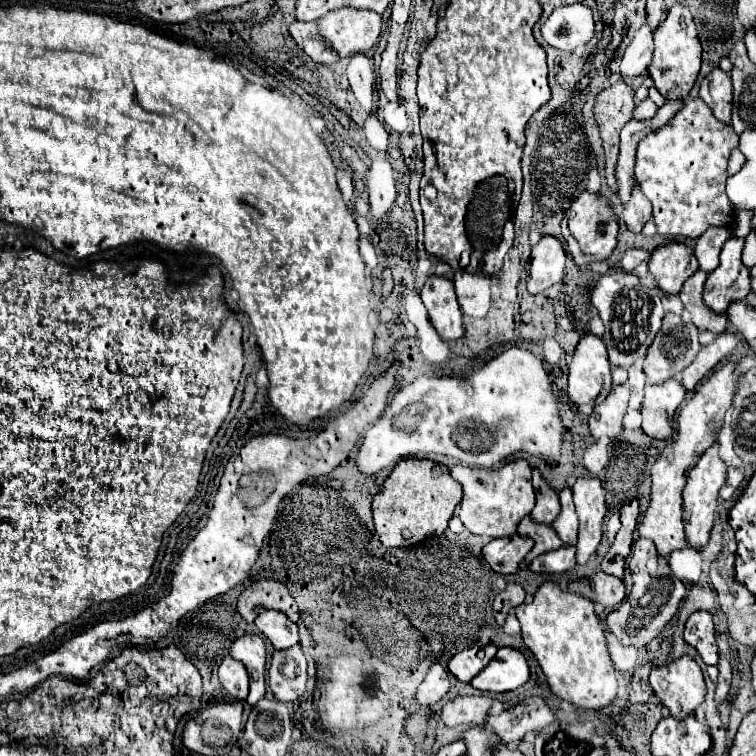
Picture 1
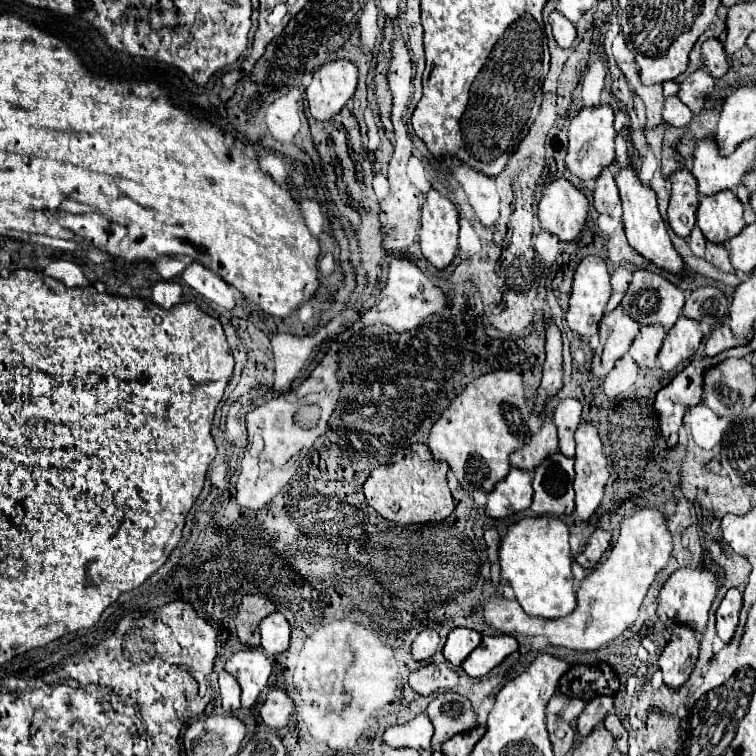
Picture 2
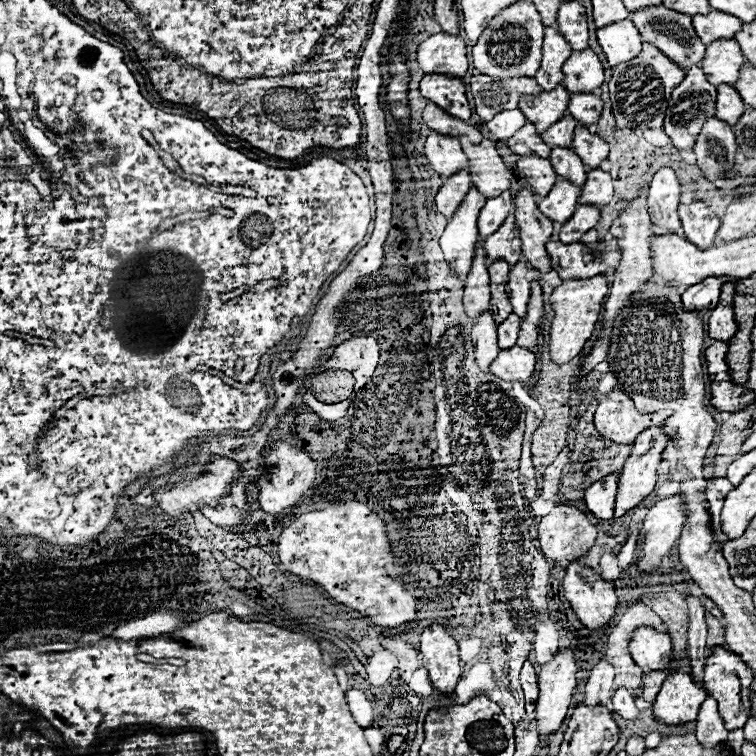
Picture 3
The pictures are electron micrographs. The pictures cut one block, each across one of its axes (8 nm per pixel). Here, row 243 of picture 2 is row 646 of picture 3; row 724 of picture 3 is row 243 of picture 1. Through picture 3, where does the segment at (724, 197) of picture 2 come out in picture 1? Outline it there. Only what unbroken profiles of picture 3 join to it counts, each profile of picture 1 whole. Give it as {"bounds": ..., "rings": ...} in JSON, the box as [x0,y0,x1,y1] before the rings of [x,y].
{"bounds":[702,236,750,314],"rings":[[[732,236],[722,248],[720,266],[708,274],[704,284],[702,300],[716,314],[726,312],[732,302],[744,300],[750,294],[750,270],[740,260],[742,248],[744,240]]]}

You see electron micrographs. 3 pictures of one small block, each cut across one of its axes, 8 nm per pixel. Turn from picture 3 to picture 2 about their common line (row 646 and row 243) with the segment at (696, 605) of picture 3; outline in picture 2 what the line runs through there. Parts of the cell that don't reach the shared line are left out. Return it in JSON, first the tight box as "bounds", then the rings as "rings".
{"bounds":[688,226,706,256],"rings":[[[696,226],[694,230],[692,230],[692,234],[688,236],[688,246],[690,246],[690,250],[696,254],[696,256],[704,256],[704,246],[706,246],[706,238],[704,238],[704,234],[702,234],[702,230]]]}

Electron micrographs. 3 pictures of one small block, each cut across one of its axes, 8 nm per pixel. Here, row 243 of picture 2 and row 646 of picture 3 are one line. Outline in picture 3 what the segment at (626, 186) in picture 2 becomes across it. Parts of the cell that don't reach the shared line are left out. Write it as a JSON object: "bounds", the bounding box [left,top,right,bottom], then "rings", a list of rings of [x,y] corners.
{"bounds":[630,626,672,670],"rings":[[[640,626],[630,640],[630,656],[634,662],[648,670],[664,670],[672,662],[670,636],[654,628]]]}

